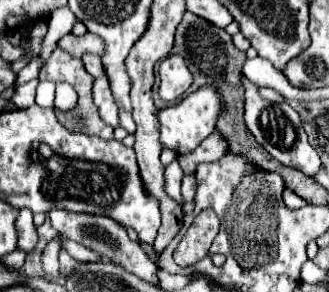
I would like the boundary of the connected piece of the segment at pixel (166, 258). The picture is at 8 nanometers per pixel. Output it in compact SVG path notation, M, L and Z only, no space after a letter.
M178 234L178 236L168 244L168 248L160 254L160 268L166 270L166 272L170 272L170 274L176 274L176 270L178 270L178 266L176 266L174 260L172 260L172 252L174 252L178 240L180 240L180 234Z

